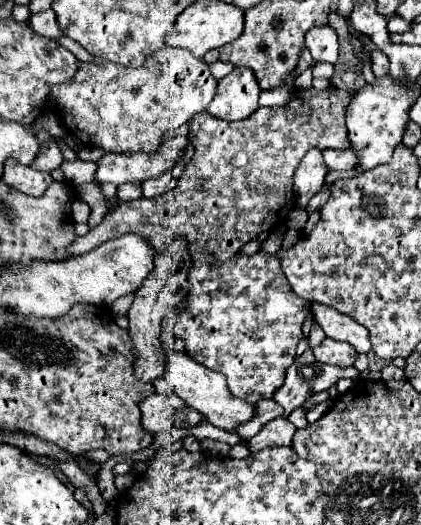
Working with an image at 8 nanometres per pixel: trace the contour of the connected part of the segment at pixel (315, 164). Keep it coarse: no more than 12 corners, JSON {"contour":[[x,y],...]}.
{"contour":[[309,150],[295,170],[299,204],[323,188],[329,168]]}

